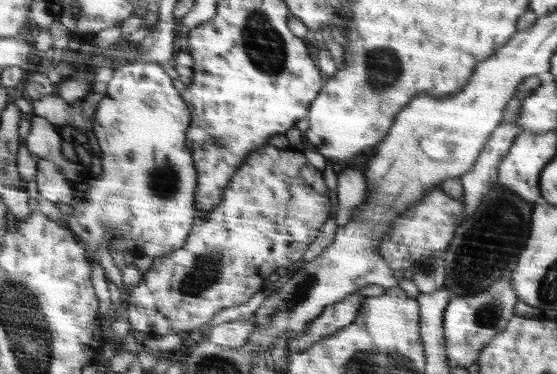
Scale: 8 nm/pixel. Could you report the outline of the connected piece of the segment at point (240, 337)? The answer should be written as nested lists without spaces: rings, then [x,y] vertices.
[[[251,317],[248,319],[232,320],[218,324],[209,330],[208,340],[232,350],[242,348],[252,332],[256,330],[256,321]]]

